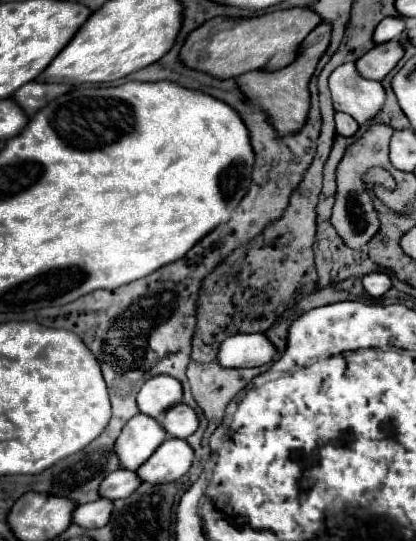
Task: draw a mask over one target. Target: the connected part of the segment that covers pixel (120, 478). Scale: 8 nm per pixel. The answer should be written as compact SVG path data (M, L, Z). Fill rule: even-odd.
M119 468L119 470L111 472L111 474L103 480L103 484L99 486L99 496L105 498L105 500L115 502L115 500L119 500L119 498L131 496L131 494L137 490L139 484L141 484L141 480L137 478L135 472L129 472L129 470Z

